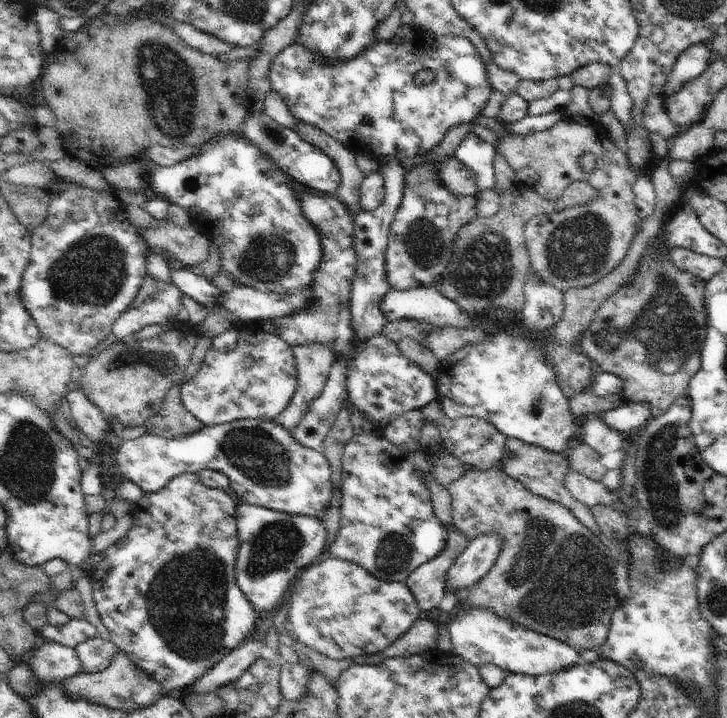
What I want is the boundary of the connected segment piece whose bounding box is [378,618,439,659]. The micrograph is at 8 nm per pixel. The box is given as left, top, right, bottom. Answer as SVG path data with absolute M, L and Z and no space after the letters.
M426 618L419 619L414 627L379 654L384 659L409 658L437 647L439 633L436 624Z

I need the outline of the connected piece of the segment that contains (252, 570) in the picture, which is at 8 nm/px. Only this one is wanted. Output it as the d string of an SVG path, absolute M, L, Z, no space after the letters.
M240 502L235 511L235 518L238 528L238 539L241 546L235 563L235 572L238 587L250 600L250 603L257 610L272 610L276 604L280 604L282 597L288 597L288 585L310 567L314 562L324 555L327 531L322 520L309 515L292 515L252 505L251 503Z

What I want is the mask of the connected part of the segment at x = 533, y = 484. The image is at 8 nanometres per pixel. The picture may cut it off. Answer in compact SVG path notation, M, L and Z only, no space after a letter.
M506 437L506 449L513 453L513 457L505 457L500 463L505 474L518 480L525 488L534 495L552 500L561 506L568 508L572 515L588 530L594 533L597 525L590 507L578 503L565 488L565 477L569 472L567 454L554 453L537 445L524 443L522 440Z

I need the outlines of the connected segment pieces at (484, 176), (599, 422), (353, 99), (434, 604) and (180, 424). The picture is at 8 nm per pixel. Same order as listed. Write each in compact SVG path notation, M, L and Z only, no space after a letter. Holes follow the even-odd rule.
M473 133L464 137L452 158L458 160L459 164L466 166L466 169L474 174L479 191L492 189L495 184L493 160L496 146L483 142Z
M604 412L599 414L588 414L582 423L582 437L584 443L590 446L598 454L612 454L620 450L624 440L622 434L604 423Z
M419 27L413 28L410 39L405 39L399 43L392 39L388 41L377 39L373 44L370 44L343 65L339 65L338 59L324 59L322 64L321 56L318 53L308 49L306 45L293 43L274 56L269 70L269 80L271 81L273 92L276 92L284 100L284 104L288 106L288 110L290 110L294 119L322 130L326 135L334 138L339 144L349 149L360 160L372 160L378 157L414 158L414 156L430 152L430 150L440 144L446 133L452 130L452 128L466 124L473 125L474 120L481 115L482 110L486 107L490 96L494 92L489 82L489 73L486 71L484 62L470 40L455 35L435 34L433 31L426 31ZM422 70L432 71L436 75L434 82L426 84L426 86L418 86L415 82L415 76Z
M450 527L446 547L439 556L416 568L404 581L416 598L422 617L426 616L428 610L438 610L438 606L447 594L446 574L468 544L469 538L465 533Z
M176 384L166 396L162 407L143 425L147 433L166 439L178 439L198 433L204 425L195 420L181 402L181 384Z

